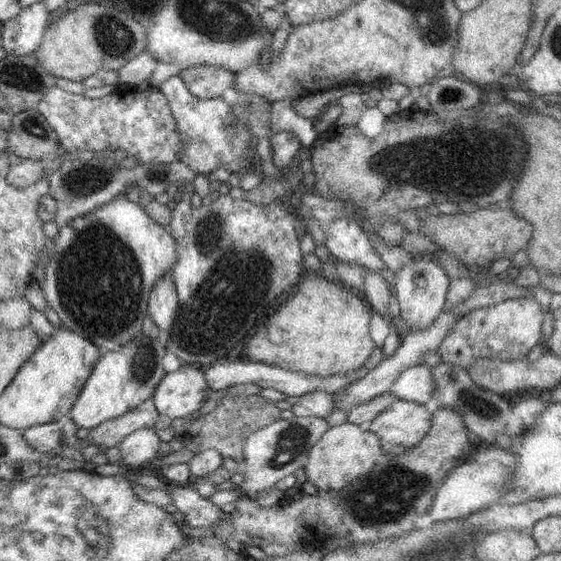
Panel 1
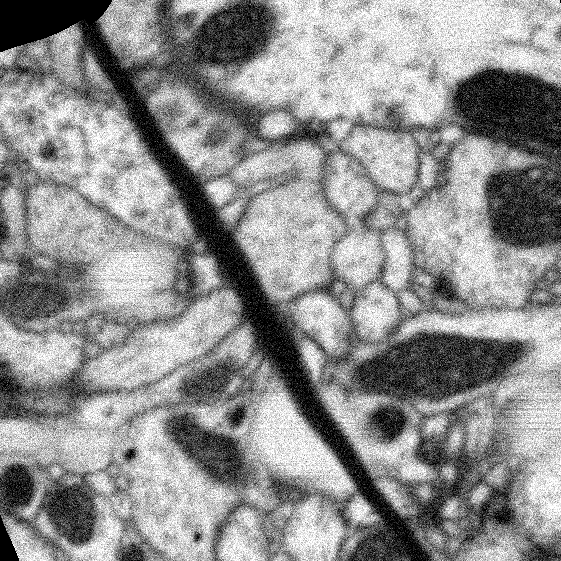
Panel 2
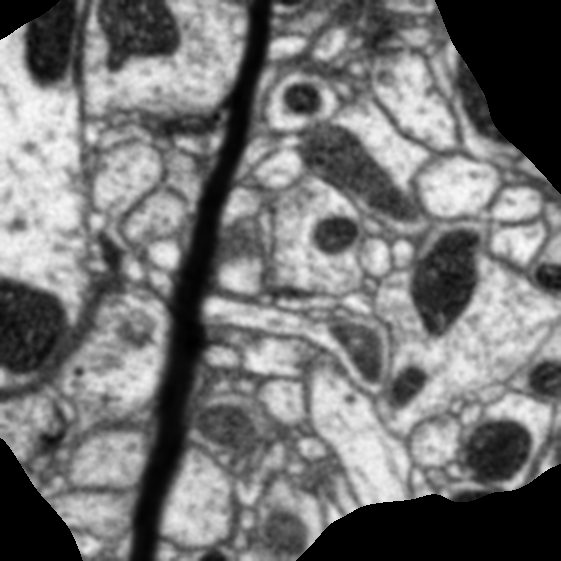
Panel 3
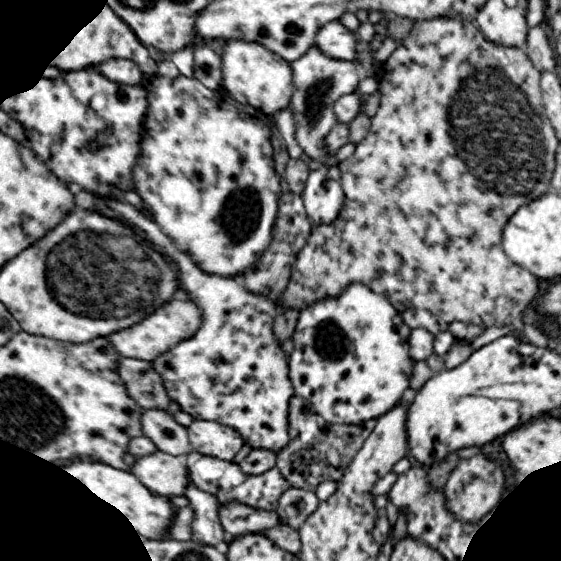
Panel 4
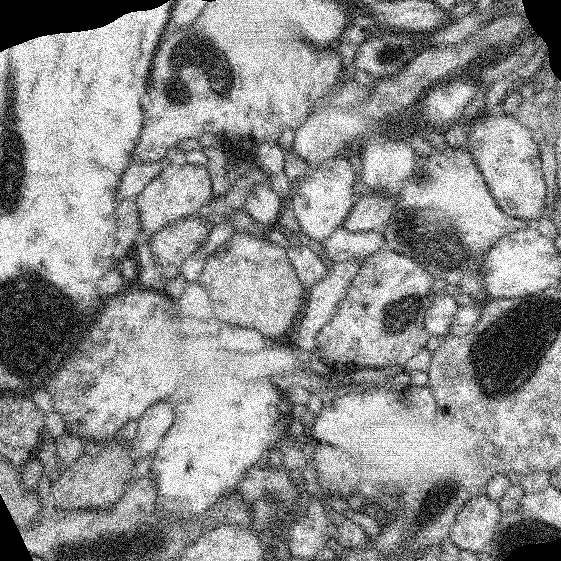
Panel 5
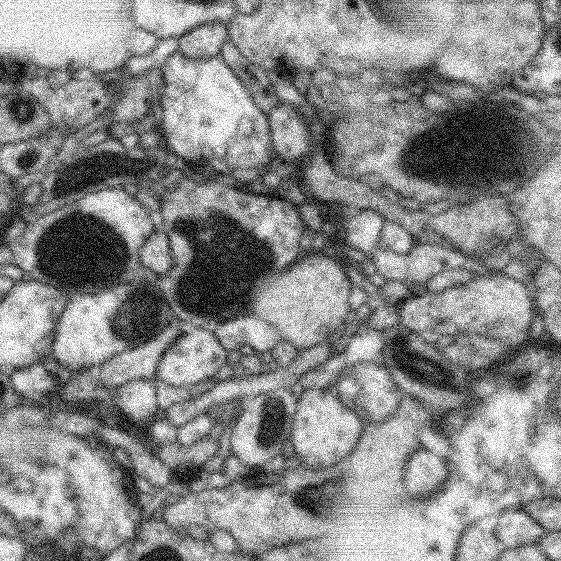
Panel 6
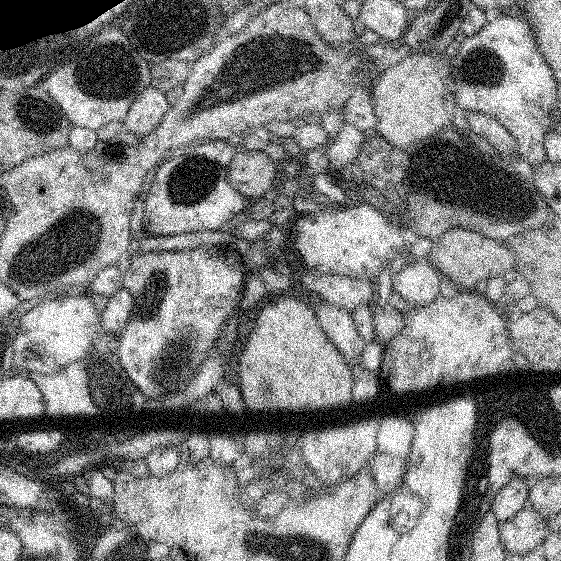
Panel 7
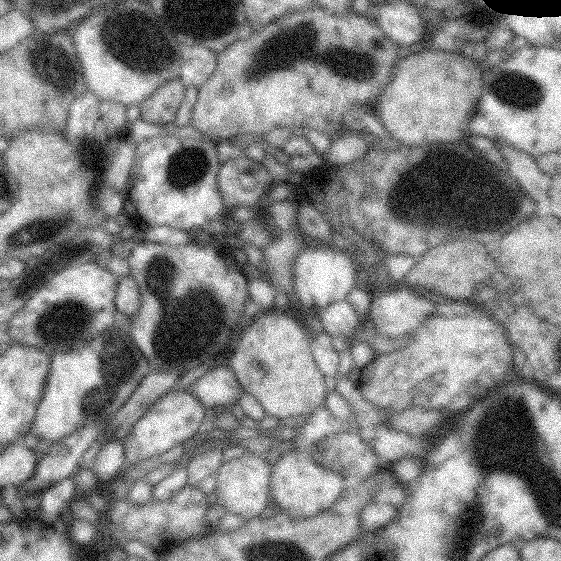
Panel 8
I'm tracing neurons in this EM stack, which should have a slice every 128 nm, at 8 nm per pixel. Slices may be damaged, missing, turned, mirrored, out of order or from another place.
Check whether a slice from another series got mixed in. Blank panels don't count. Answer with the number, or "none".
4

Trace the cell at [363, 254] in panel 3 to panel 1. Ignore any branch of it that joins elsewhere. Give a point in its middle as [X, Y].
[162, 307]

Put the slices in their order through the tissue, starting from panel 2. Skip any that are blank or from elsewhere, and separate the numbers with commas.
2, 3, 5, 7, 8, 6, 1

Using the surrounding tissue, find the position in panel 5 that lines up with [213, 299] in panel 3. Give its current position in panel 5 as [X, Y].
[296, 360]

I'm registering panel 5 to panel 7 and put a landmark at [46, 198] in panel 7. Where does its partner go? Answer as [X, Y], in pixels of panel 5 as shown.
[558, 384]

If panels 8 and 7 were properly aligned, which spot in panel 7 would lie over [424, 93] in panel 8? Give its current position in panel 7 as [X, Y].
[420, 86]

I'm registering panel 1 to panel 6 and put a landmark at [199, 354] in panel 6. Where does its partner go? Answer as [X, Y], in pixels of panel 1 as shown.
[193, 390]

